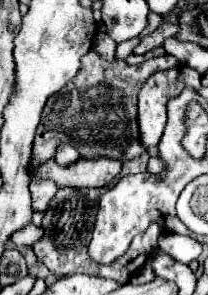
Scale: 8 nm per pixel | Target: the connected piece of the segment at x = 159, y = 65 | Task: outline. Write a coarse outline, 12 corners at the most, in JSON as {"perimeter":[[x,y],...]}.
{"perimeter":[[94,50],[50,96],[34,168],[60,144],[126,162],[146,148],[138,92],[178,60],[138,66]]}

